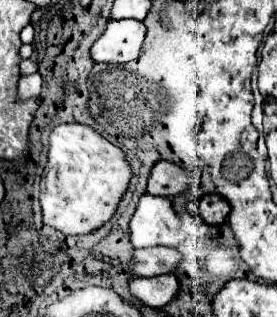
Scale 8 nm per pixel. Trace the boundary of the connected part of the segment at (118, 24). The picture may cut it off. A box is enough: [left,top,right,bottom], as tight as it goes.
[93,19,145,63]

